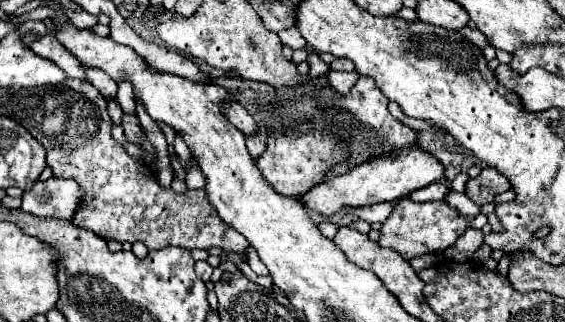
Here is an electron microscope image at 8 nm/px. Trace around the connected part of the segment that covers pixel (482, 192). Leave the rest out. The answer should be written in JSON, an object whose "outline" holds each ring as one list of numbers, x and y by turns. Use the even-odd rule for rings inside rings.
{"outline":[[485,167,477,177,471,177,465,183,465,195,479,207,483,207,485,203,493,203,495,195,507,189,511,189,509,179,493,167]]}

